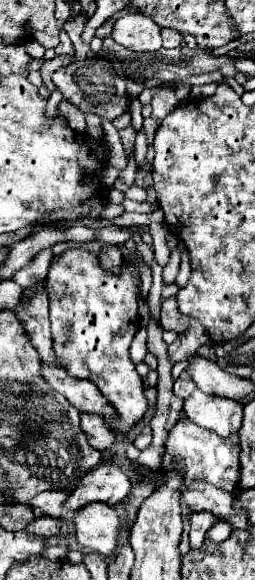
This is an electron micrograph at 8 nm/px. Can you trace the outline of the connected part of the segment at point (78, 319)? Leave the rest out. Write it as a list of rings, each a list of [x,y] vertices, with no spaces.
[[[71,247],[63,255],[53,257],[49,273],[41,285],[43,285],[50,302],[53,349],[63,359],[63,367],[67,371],[71,371],[71,375],[89,379],[99,387],[103,397],[115,407],[115,411],[119,415],[117,419],[109,419],[111,427],[115,427],[117,433],[127,433],[129,427],[133,427],[143,417],[143,413],[149,405],[147,397],[145,397],[145,381],[137,373],[135,365],[129,359],[129,345],[139,329],[139,315],[137,315],[139,285],[141,285],[139,269],[135,269],[129,263],[125,269],[125,261],[123,261],[121,273],[111,273],[101,267],[99,255],[95,251]]]

